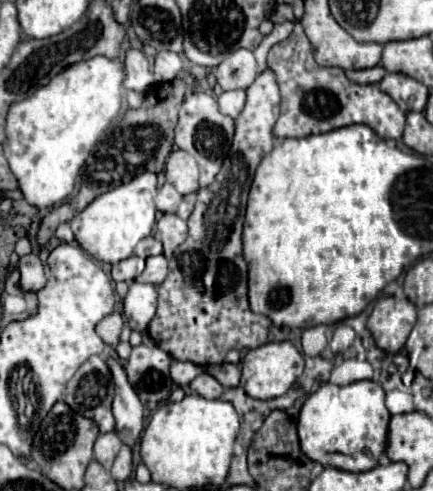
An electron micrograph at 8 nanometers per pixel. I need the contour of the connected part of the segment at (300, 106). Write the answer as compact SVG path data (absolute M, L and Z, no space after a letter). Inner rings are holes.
M296 22L292 34L280 44L272 46L268 52L268 68L276 72L276 80L282 94L280 118L274 126L274 136L278 138L300 138L310 134L330 132L350 124L366 124L380 138L398 140L404 132L406 114L384 94L376 84L354 84L346 78L340 68L324 68L316 64L312 56L312 46Z

